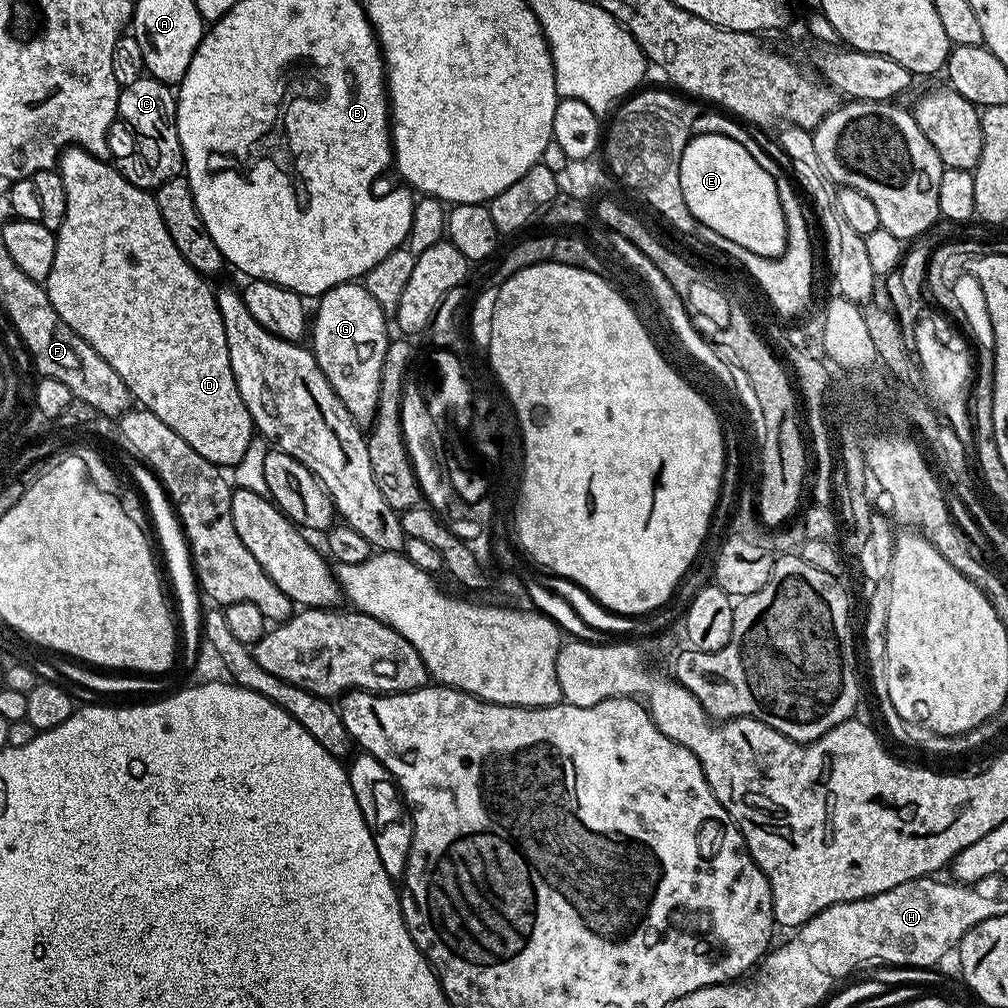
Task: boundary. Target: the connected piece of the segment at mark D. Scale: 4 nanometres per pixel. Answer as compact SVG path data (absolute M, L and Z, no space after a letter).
M69 146L61 152L58 171L66 186L66 218L62 218L62 226L55 233L54 266L50 266L50 274L46 281L48 297L54 310L58 310L62 322L66 322L66 326L70 326L70 330L77 332L83 340L90 342L90 346L94 346L94 350L98 350L98 354L106 358L110 366L114 366L118 378L126 382L126 386L132 392L133 401L141 409L153 412L158 418L162 418L162 422L166 422L166 426L170 426L170 430L174 430L178 438L190 442L190 446L194 446L194 450L202 454L202 458L206 458L210 463L217 466L225 466L224 464L234 466L240 461L242 454L246 454L246 446L250 446L250 442L254 439L254 425L246 403L239 396L234 372L230 368L226 330L223 328L222 314L219 313L216 305L215 291L211 287L208 289L209 281L194 271L178 252L178 247L175 246L166 228L166 222L162 220L159 208L155 204L153 193L145 190L139 183L131 184L118 169L120 168L115 163L99 156L91 156L84 148Z

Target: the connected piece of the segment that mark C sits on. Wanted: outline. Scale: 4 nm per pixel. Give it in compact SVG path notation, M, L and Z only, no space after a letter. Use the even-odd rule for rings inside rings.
M141 74L137 80L125 83L120 89L118 102L119 119L131 121L137 134L137 146L142 146L149 156L143 160L148 168L142 184L152 190L164 180L172 179L184 172L184 151L180 149L180 139L176 129L176 96L169 85L153 76Z

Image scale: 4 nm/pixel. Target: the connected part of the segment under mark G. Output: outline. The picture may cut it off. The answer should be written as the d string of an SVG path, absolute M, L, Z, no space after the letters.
M363 283L339 284L319 297L310 320L310 349L322 374L360 426L375 421L382 362L390 343L386 313L365 290Z

